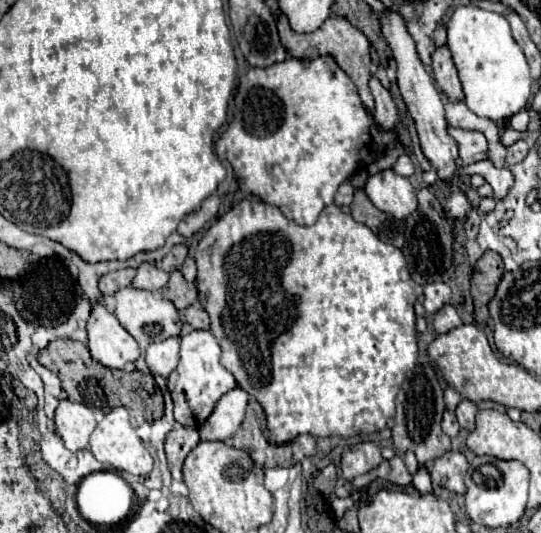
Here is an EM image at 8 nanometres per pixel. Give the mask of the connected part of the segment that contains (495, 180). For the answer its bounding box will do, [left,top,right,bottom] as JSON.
[457,159,515,199]

